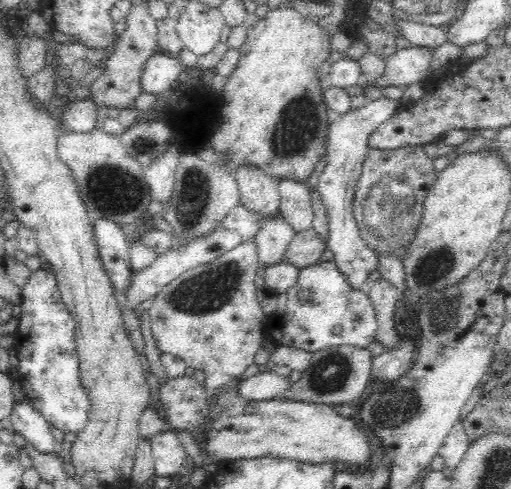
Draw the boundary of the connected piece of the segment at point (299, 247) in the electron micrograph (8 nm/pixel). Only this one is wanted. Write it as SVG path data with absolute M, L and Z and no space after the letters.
M312 228L300 231L288 245L283 261L303 268L318 263L326 249L327 242L322 241Z

